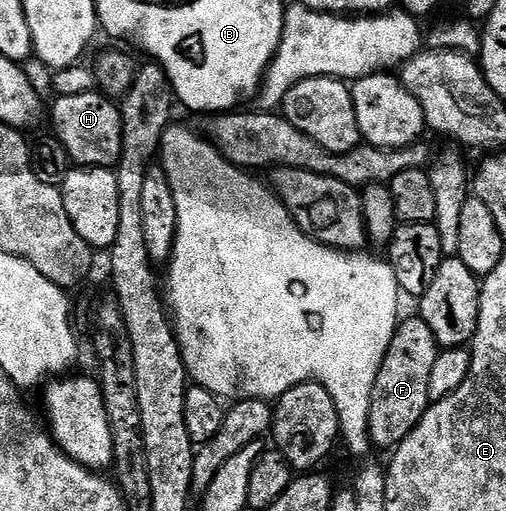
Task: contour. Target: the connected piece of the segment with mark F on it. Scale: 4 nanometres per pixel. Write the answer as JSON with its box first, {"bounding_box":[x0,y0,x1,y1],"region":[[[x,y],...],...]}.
{"bounding_box":[367,317,439,449],"region":[[[420,317],[402,318],[397,324],[397,332],[383,357],[379,377],[375,377],[375,389],[371,389],[371,417],[367,420],[367,439],[377,447],[396,449],[408,435],[419,425],[423,413],[427,413],[431,402],[429,386],[431,369],[439,348],[435,333],[427,326],[427,321]]]}

